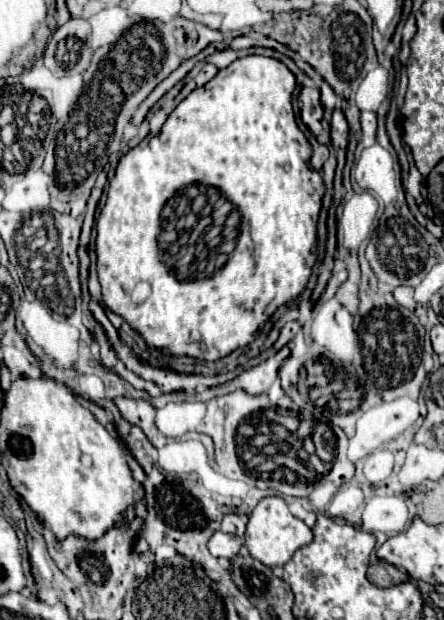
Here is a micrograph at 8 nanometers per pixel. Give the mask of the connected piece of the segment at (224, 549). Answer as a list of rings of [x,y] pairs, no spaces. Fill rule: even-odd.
[[[215,531],[213,537],[209,539],[207,547],[211,551],[211,555],[215,557],[225,557],[225,559],[233,559],[233,555],[239,553],[239,547],[243,545],[243,539],[237,535],[227,535],[223,531]]]

